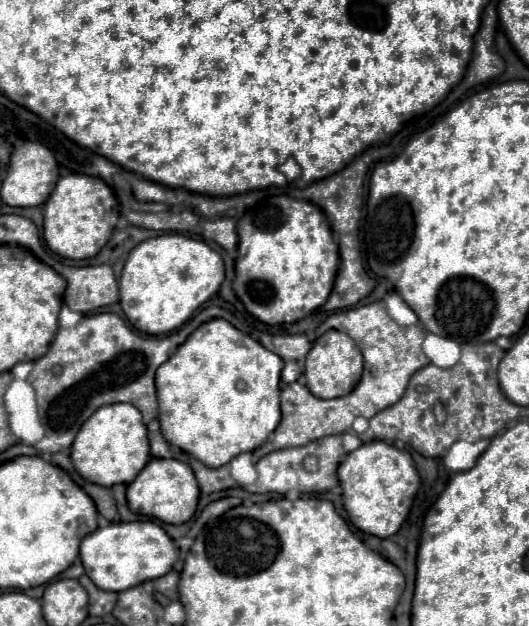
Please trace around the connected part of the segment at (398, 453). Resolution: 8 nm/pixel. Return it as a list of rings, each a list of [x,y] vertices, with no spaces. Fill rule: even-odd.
[[[382,440],[366,442],[358,450],[346,454],[344,462],[338,466],[338,480],[350,522],[358,530],[378,538],[388,538],[400,530],[420,488],[420,476],[412,456]]]

